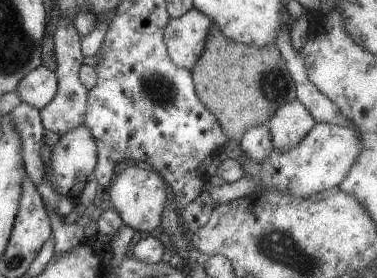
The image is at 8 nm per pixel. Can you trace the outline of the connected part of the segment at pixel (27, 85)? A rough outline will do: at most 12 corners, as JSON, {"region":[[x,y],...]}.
{"region":[[41,64],[17,82],[21,101],[40,110],[57,95],[57,75]]}

